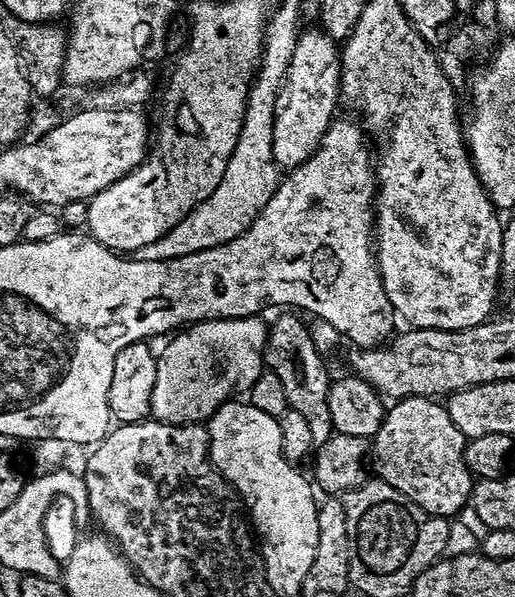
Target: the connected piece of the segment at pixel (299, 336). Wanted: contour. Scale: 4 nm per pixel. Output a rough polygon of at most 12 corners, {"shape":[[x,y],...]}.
{"shape":[[296,314],[271,321],[262,345],[313,445],[334,434],[330,375]]}

